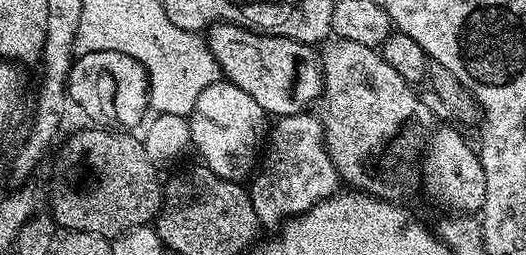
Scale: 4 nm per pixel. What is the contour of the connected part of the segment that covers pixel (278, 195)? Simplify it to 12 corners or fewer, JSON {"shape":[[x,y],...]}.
{"shape":[[282,116],[248,181],[276,229],[339,188],[320,119]]}

